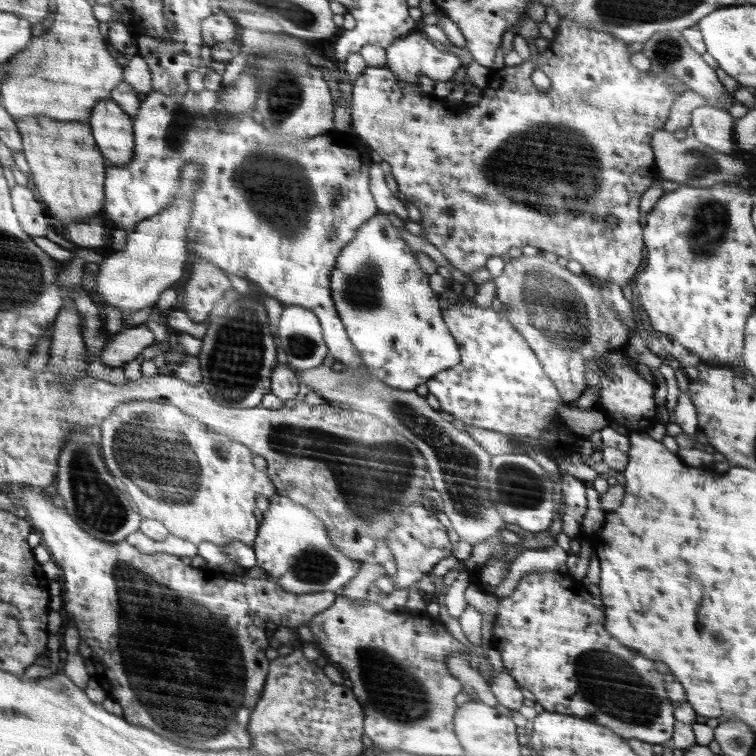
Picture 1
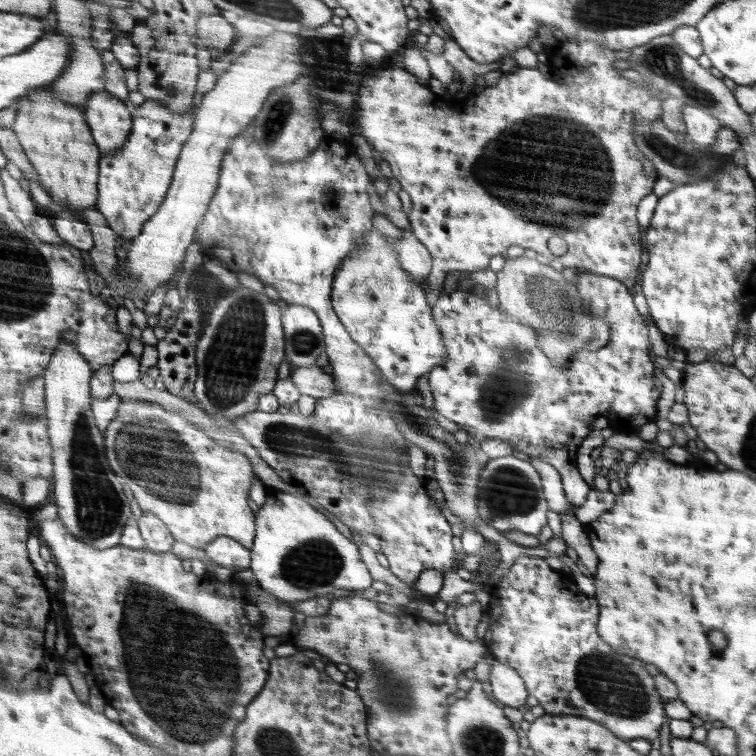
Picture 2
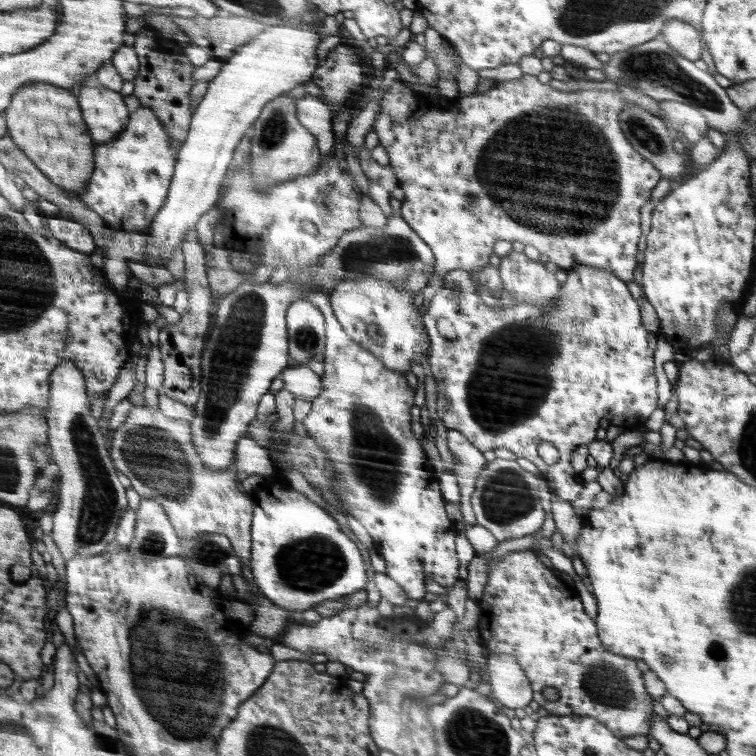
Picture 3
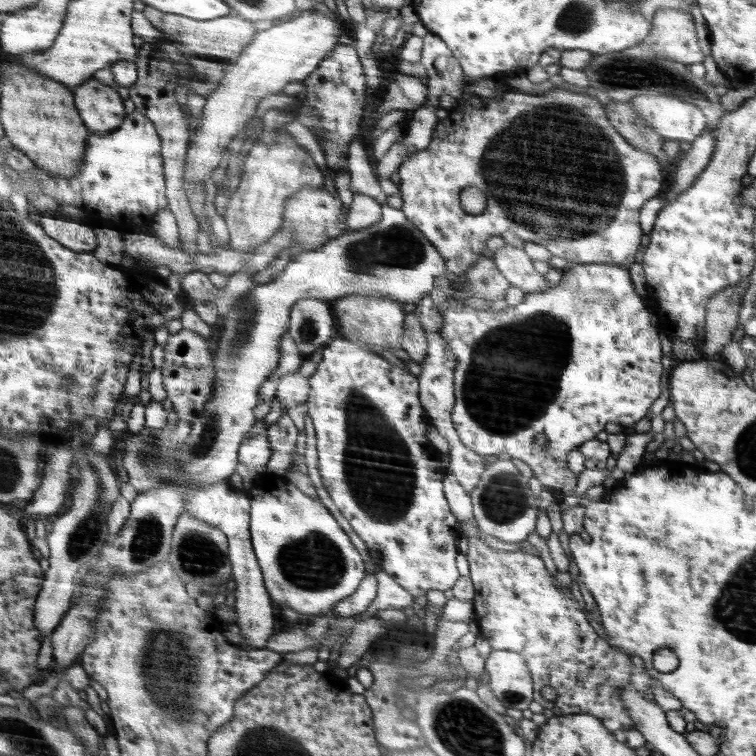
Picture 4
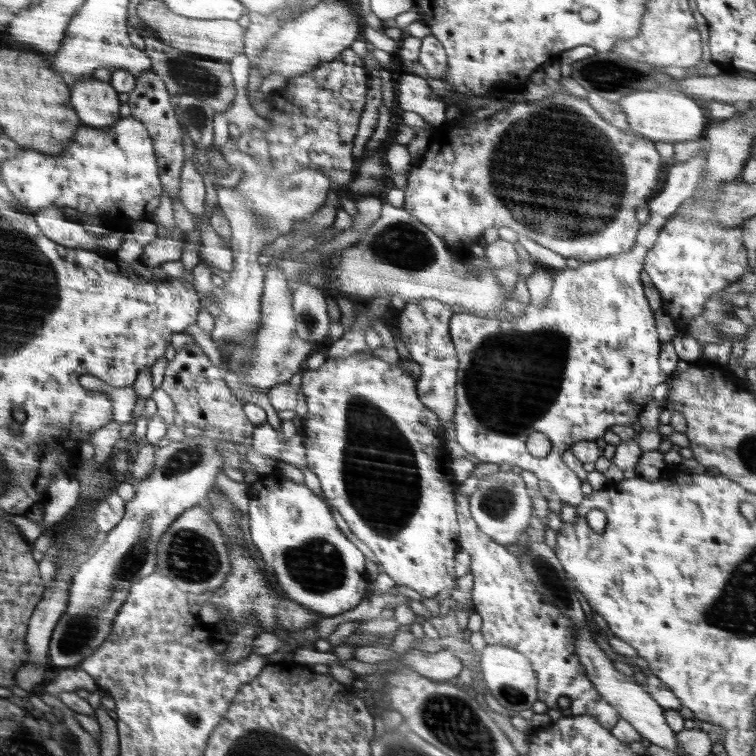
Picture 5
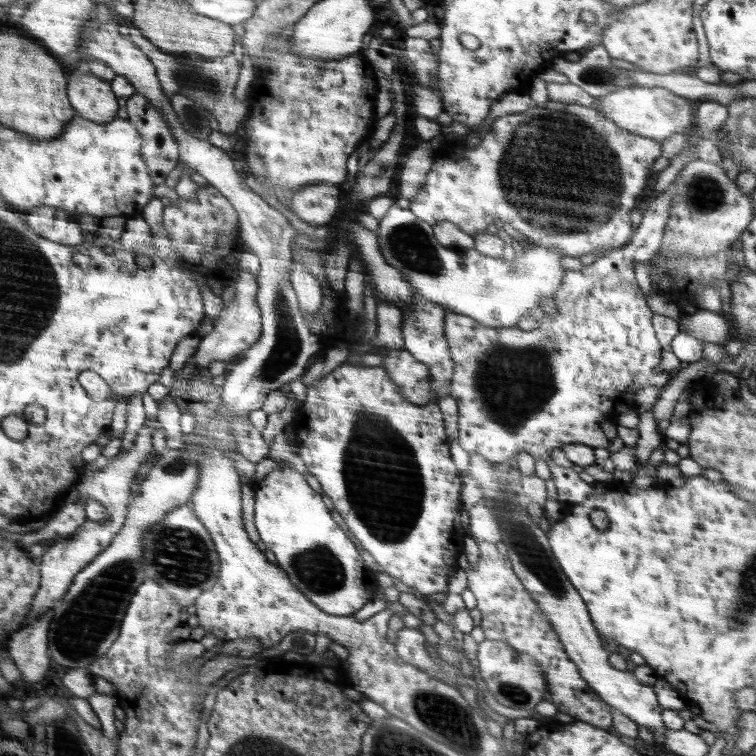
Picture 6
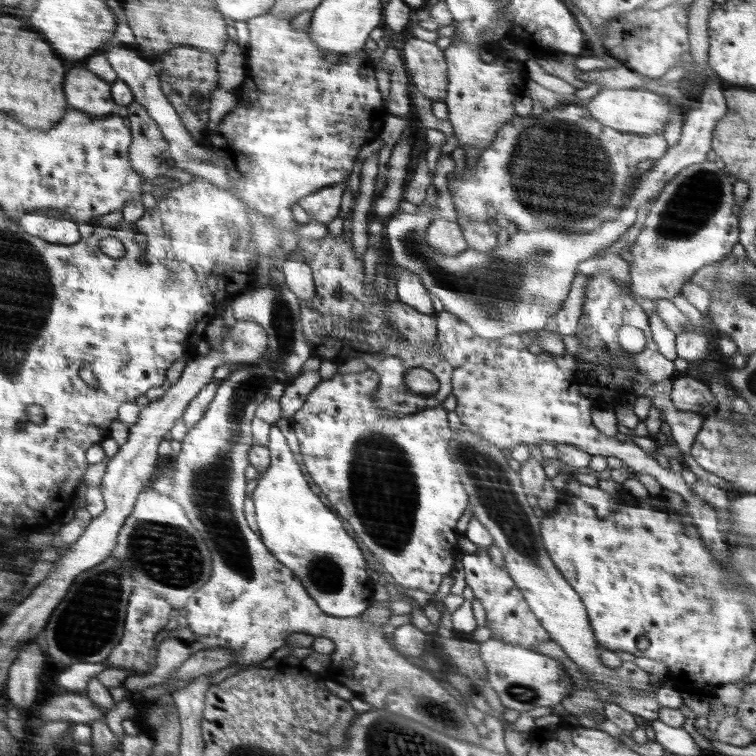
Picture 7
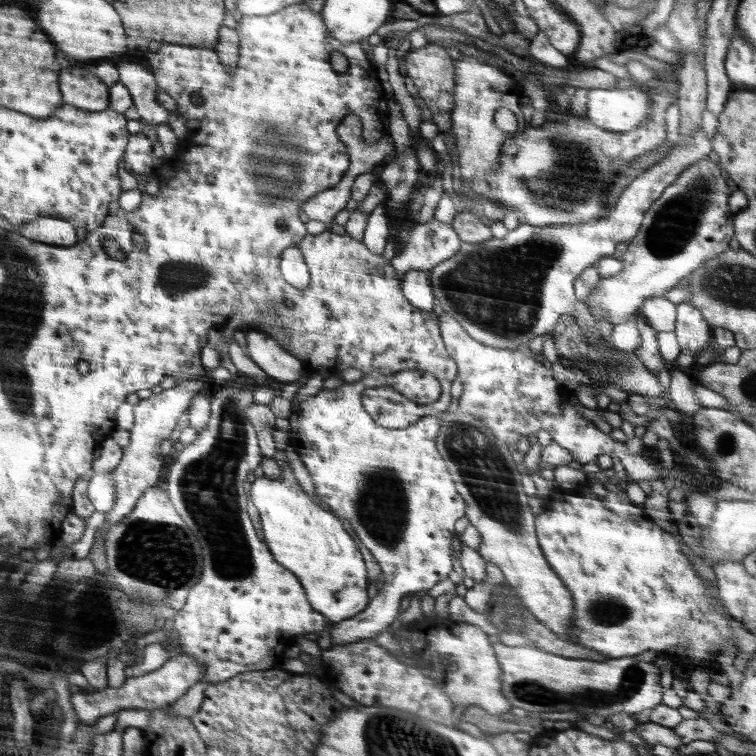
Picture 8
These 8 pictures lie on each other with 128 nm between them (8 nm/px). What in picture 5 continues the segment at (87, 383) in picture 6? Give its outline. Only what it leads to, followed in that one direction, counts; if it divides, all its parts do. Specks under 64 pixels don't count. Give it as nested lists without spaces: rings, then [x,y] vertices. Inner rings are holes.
[[[91,375],[80,377],[79,384],[84,390],[91,392],[91,394],[107,394],[112,404],[114,404],[114,410],[117,413],[114,416],[114,421],[120,424],[130,422],[132,410],[135,408],[136,401],[138,400],[133,386],[114,389]]]

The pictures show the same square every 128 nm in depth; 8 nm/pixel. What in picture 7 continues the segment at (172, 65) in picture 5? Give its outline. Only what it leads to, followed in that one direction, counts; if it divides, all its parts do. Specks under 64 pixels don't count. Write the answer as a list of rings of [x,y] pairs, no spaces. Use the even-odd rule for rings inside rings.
[[[228,40],[226,52],[220,53],[218,60],[220,60],[220,64],[218,64],[220,88],[234,93],[232,90],[235,91],[246,78],[247,60],[245,53],[240,50],[236,42]]]

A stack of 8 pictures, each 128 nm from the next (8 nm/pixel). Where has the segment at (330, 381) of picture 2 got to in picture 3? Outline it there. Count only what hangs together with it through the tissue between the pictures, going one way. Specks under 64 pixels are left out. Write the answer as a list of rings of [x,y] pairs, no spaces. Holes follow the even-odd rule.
[[[300,365],[297,368],[286,368],[283,370],[282,381],[284,388],[294,394],[295,399],[300,398],[311,402],[316,396],[323,392],[322,378],[312,372],[308,365]]]

